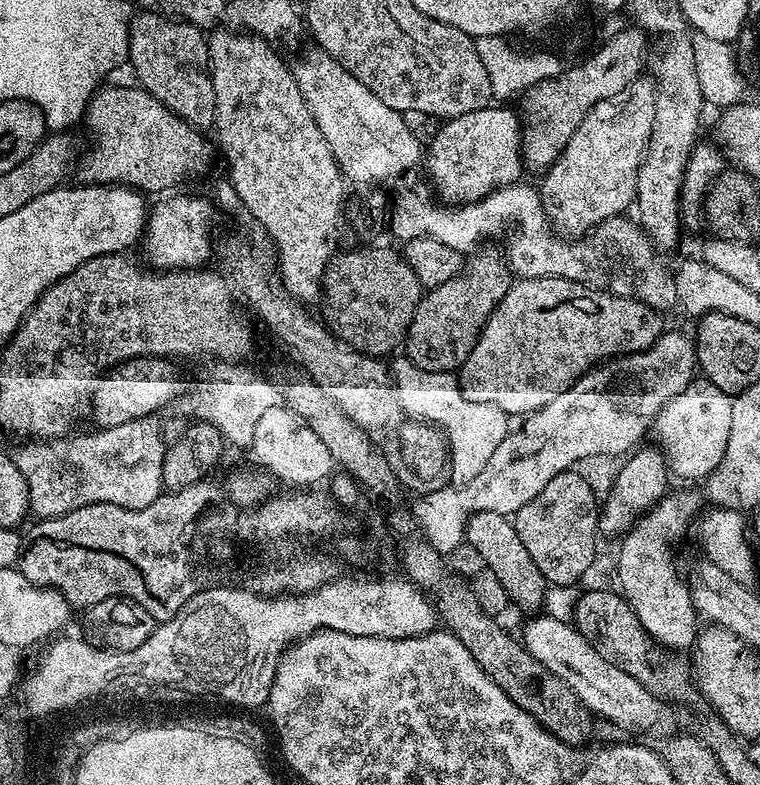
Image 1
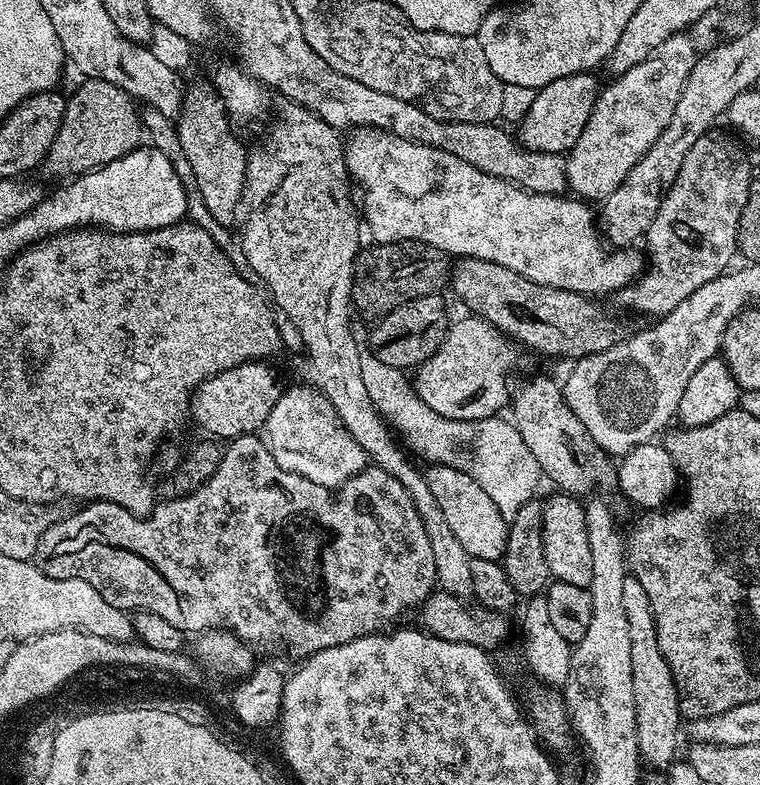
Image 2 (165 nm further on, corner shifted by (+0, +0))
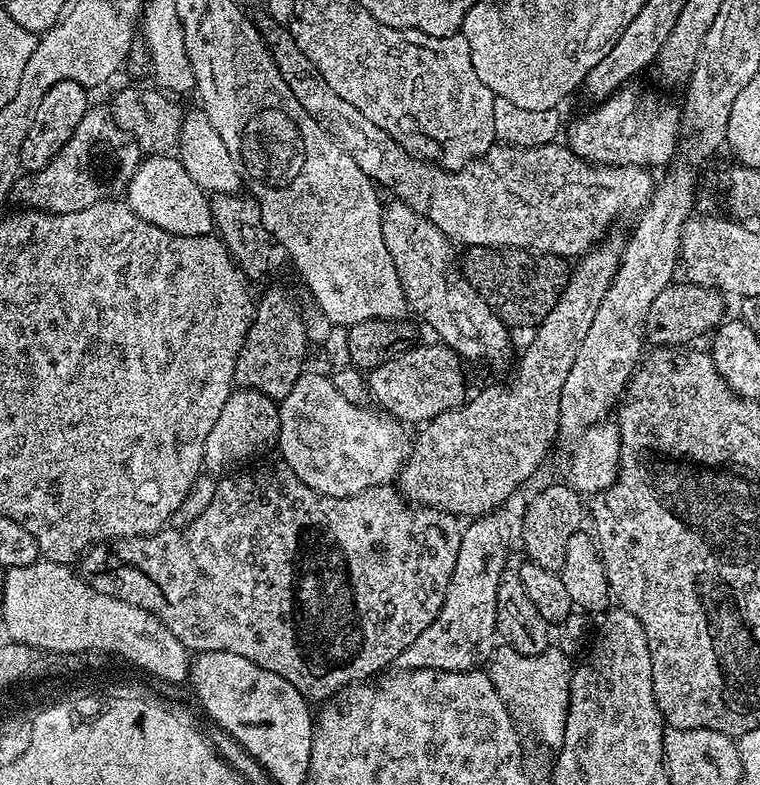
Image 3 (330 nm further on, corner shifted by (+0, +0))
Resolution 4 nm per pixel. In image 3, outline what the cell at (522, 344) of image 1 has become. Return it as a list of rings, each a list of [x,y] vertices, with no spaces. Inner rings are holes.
[[[431,343],[409,346],[405,352],[390,358],[390,362],[382,362],[382,366],[369,368],[366,372],[369,397],[373,401],[377,400],[381,404],[379,407],[393,420],[405,425],[423,425],[446,410],[460,407],[466,399],[465,365],[461,357],[446,344]]]

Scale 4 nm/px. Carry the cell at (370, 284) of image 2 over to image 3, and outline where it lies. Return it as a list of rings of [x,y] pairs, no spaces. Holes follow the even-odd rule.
[[[468,248],[465,253],[462,256],[464,277],[474,290],[478,290],[482,302],[513,329],[531,329],[541,324],[546,314],[554,310],[562,290],[568,285],[570,264],[562,256],[531,252],[528,248]]]

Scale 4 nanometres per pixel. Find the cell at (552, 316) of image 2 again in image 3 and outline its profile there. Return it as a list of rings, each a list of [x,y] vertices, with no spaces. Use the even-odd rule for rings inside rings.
[[[673,282],[650,302],[650,314],[646,314],[644,338],[649,345],[662,348],[688,346],[691,340],[699,336],[707,337],[709,333],[720,327],[725,319],[725,297],[714,288],[703,288],[687,282]]]

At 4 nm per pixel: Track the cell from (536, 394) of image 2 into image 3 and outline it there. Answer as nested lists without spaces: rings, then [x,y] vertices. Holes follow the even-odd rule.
[[[385,203],[380,214],[382,242],[386,242],[386,250],[390,250],[408,308],[416,311],[436,331],[435,339],[439,343],[448,345],[465,361],[485,360],[496,364],[506,359],[512,348],[509,325],[504,324],[498,314],[482,302],[478,290],[470,286],[458,267],[458,252],[452,241],[408,204],[391,203]]]

